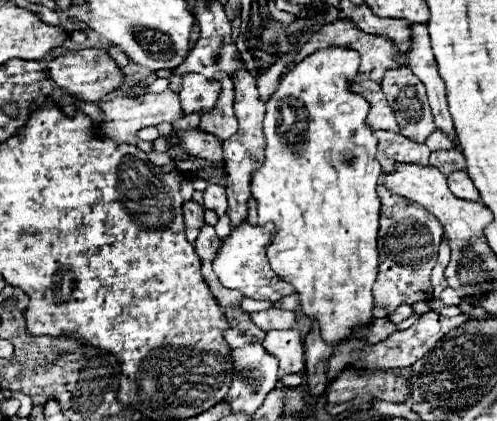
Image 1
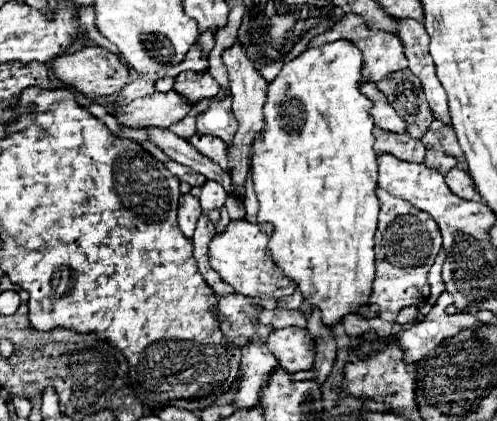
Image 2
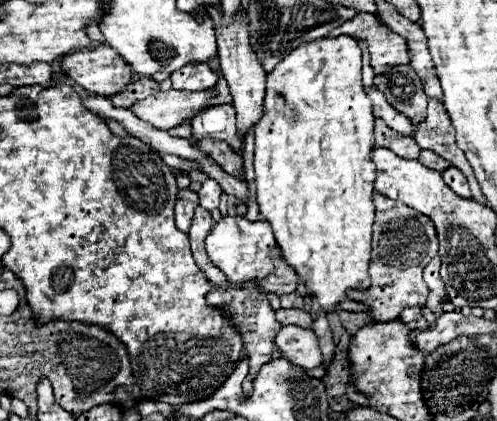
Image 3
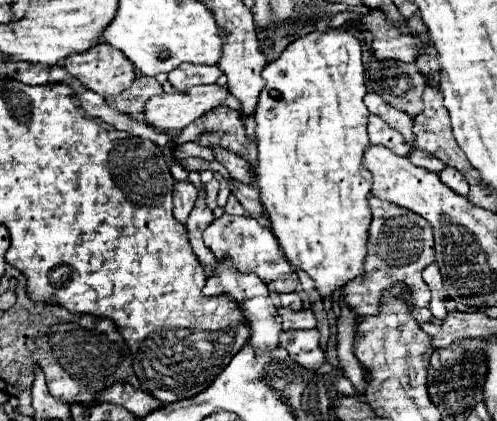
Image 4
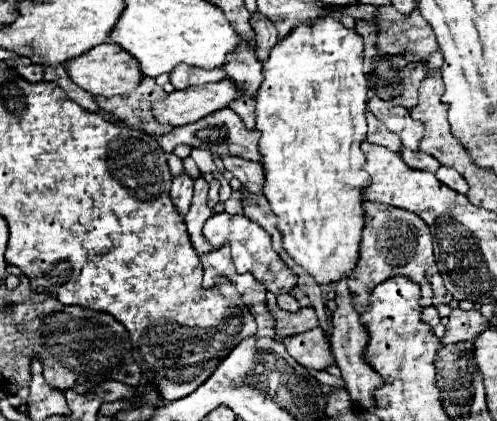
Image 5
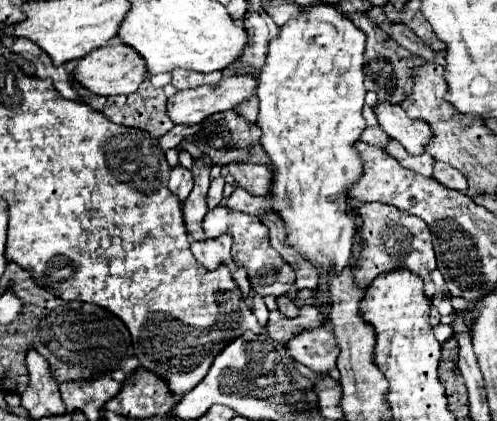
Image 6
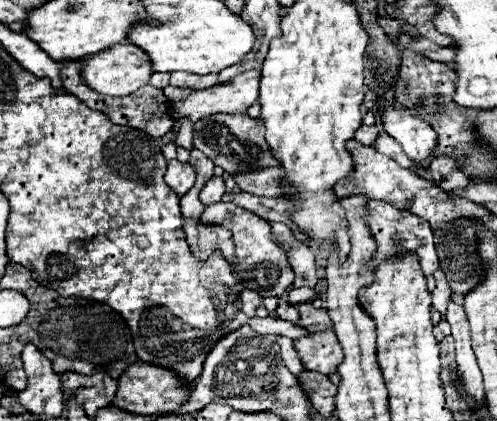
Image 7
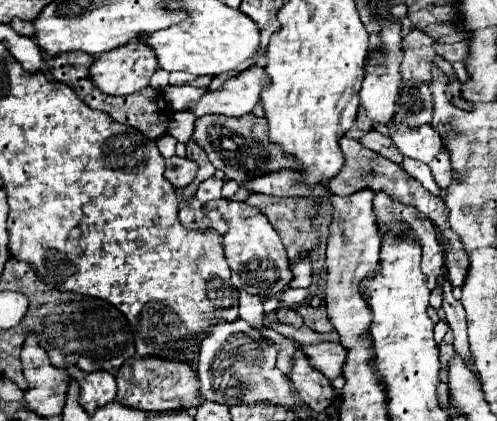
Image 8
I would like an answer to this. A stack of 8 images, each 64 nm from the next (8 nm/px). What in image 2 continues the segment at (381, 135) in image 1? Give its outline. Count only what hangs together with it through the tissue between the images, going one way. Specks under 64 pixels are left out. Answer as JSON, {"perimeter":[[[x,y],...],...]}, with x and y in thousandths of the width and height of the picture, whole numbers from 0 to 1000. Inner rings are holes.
{"perimeter":[[[765,304],[753,309],[753,323],[757,323],[753,356],[761,371],[789,366],[817,385],[853,385],[857,352],[845,333],[833,333],[821,318],[789,318],[789,314],[777,314]]]}

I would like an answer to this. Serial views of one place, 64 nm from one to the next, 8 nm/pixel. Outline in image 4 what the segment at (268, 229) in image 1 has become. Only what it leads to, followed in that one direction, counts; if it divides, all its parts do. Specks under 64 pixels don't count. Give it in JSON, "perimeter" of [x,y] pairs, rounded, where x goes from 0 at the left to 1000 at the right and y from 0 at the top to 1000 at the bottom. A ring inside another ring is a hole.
{"perimeter":[[[451,508],[447,518],[435,518],[414,546],[410,546],[410,580],[435,618],[451,618],[455,608],[467,618],[467,632],[483,651],[515,651],[543,694],[592,694],[600,679],[600,651],[592,632],[579,627],[559,570],[551,565],[547,546],[527,537],[519,523],[503,513],[463,513]]]}

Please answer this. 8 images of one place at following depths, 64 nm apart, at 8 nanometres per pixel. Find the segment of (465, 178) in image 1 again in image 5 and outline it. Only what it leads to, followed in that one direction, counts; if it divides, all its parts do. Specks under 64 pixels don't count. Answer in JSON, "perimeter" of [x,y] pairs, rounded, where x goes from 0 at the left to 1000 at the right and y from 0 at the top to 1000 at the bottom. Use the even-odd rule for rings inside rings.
{"perimeter":[[[885,394],[881,409],[877,409],[877,418],[881,418],[881,428],[885,428],[889,437],[897,437],[901,447],[909,447],[909,451],[918,451],[918,456],[926,456],[926,461],[938,461],[938,456],[942,456],[938,428],[934,428],[918,404],[909,404],[909,399],[901,399],[901,394]]]}

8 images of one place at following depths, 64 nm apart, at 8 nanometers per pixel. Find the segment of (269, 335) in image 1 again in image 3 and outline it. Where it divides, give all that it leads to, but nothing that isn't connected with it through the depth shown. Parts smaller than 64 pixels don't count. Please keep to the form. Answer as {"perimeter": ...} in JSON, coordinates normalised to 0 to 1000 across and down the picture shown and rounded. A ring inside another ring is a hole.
{"perimeter":[[[567,774],[551,812],[563,846],[579,850],[584,865],[604,869],[608,879],[624,879],[648,865],[640,803],[628,784],[596,779],[596,774]]]}

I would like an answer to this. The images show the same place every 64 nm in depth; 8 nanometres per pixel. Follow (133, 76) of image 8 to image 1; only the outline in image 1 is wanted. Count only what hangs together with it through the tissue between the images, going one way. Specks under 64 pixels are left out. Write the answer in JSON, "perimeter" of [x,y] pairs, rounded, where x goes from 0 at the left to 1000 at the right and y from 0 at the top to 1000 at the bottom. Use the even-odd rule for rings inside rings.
{"perimeter":[[[169,114],[157,124],[137,124],[129,133],[117,133],[117,138],[97,147],[93,166],[117,209],[125,209],[141,228],[153,228],[157,238],[169,238],[169,242],[201,242],[221,219],[237,214],[245,190],[249,190],[245,166],[217,133],[217,124],[213,119],[189,119],[189,114]]]}

